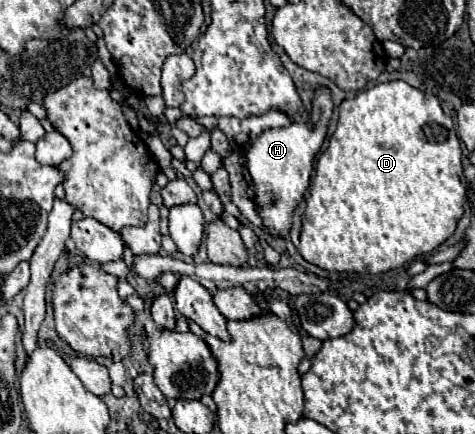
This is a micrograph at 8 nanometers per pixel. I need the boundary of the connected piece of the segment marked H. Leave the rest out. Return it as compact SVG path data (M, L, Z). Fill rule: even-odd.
M318 88L314 98L314 110L312 118L306 122L292 122L288 128L278 130L266 130L254 146L246 152L248 158L248 170L254 182L254 206L258 216L262 218L262 224L268 228L270 236L288 236L292 226L292 212L302 202L310 174L312 174L312 162L316 152L320 150L326 134L328 120L332 116L332 100L328 88Z

